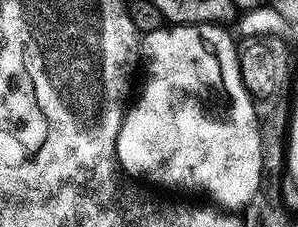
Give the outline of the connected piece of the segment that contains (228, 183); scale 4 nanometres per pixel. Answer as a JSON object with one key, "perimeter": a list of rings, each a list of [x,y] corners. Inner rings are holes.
{"perimeter":[[[184,23],[181,25],[163,25],[154,32],[148,32],[140,43],[140,55],[144,60],[144,71],[150,76],[146,79],[146,84],[142,87],[142,92],[129,104],[128,110],[118,134],[118,163],[127,176],[138,181],[145,181],[147,184],[159,183],[162,187],[183,187],[186,191],[203,191],[206,195],[211,195],[213,202],[226,207],[232,205],[242,205],[250,198],[259,194],[261,185],[261,129],[259,112],[254,112],[255,100],[250,98],[246,91],[246,86],[240,73],[238,64],[238,47],[230,40],[227,28],[222,25],[212,23]]]}

